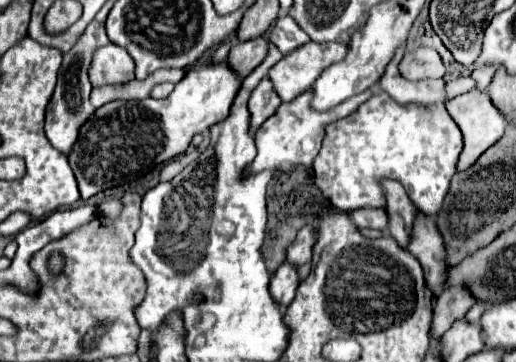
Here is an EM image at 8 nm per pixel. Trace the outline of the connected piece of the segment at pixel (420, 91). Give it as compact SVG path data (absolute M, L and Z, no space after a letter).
M404 44L396 50L394 58L386 66L384 76L380 78L380 88L388 92L398 104L420 104L420 106L430 106L430 104L446 104L446 82L444 80L418 80L410 82L400 76L398 64L404 56Z

